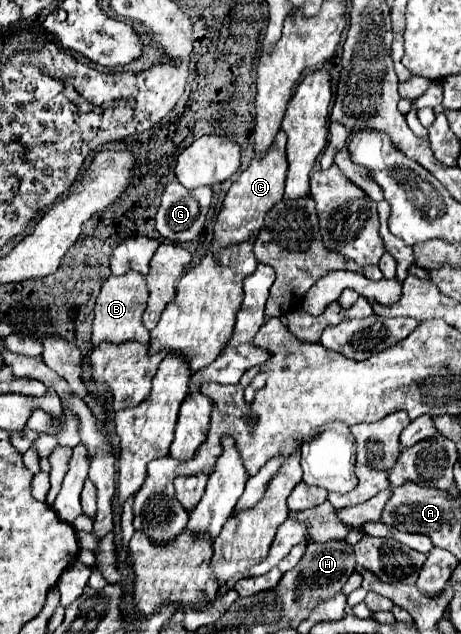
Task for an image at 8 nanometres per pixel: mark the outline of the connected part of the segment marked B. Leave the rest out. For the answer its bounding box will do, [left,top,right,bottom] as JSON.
[92,270,150,346]

